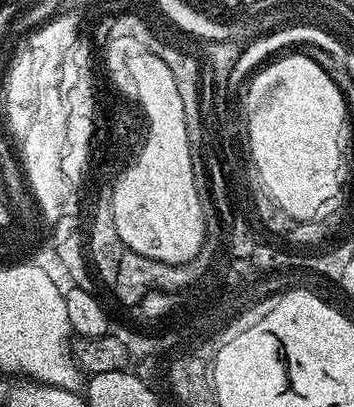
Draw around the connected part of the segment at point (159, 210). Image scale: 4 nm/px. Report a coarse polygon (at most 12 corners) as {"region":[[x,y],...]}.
{"region":[[169,60],[132,68],[150,142],[110,201],[127,250],[180,267],[202,219]]}

